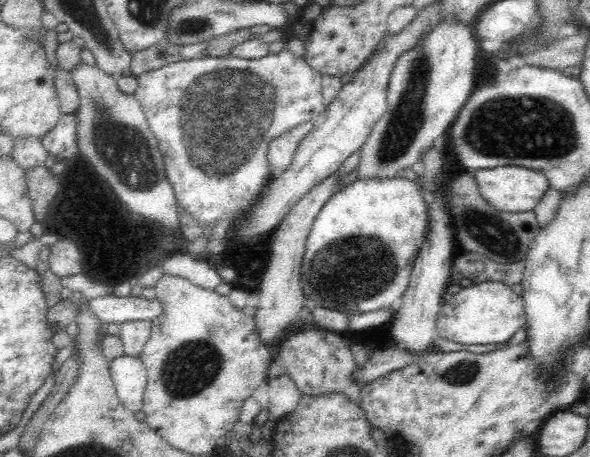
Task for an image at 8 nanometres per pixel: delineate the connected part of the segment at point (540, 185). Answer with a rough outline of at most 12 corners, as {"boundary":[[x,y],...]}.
{"boundary":[[524,166],[472,171],[501,212],[532,212],[550,188]]}

